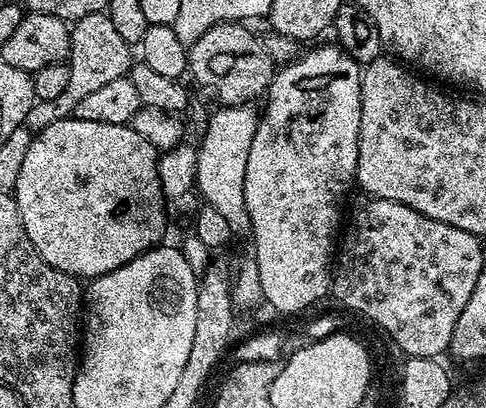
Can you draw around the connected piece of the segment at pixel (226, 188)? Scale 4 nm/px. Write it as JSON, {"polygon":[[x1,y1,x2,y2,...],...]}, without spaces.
{"polygon":[[229,105,217,109,218,112,209,120,206,132,202,138,202,144,198,146,196,188,204,196,204,202,219,212,228,222,234,236,246,237,251,233,251,222,248,218,247,204,244,202,244,173,247,170,248,152,252,146,252,138,258,129,257,111,245,105]]}

